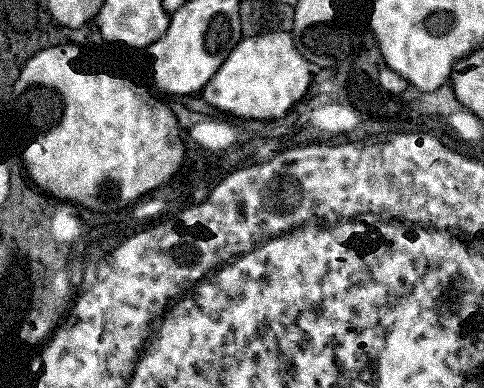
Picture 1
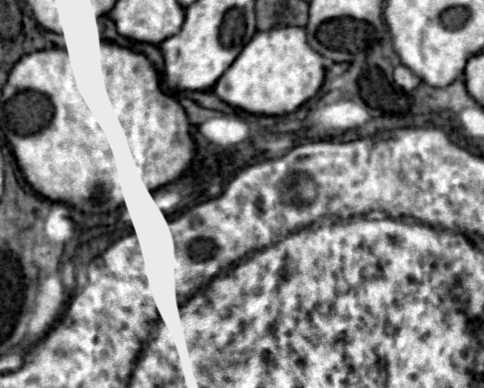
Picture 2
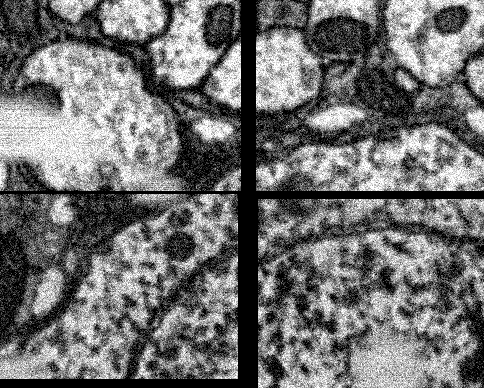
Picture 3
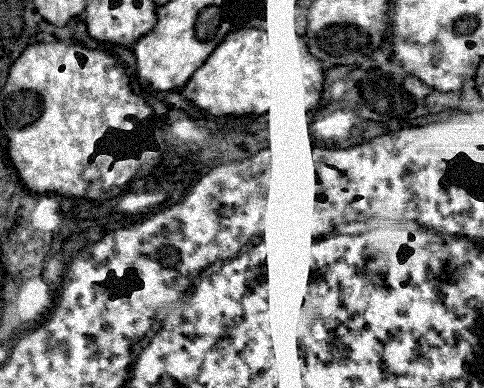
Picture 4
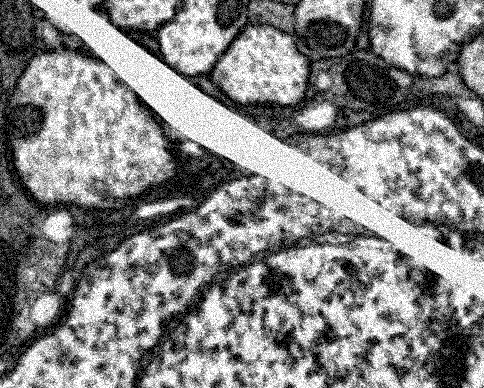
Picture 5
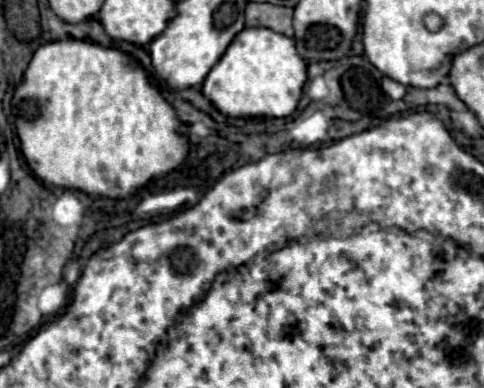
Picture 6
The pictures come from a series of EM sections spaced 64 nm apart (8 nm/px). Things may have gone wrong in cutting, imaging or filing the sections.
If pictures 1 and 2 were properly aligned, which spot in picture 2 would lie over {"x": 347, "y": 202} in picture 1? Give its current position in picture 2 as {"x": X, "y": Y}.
{"x": 359, "y": 198}

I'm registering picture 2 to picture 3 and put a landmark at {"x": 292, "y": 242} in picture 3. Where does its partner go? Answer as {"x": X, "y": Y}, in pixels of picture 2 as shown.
{"x": 296, "y": 231}

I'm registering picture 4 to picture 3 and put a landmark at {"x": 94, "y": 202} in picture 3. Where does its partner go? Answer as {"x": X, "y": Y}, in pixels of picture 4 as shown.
{"x": 78, "y": 211}

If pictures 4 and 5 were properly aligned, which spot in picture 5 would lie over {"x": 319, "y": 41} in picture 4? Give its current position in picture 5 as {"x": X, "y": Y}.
{"x": 305, "y": 38}

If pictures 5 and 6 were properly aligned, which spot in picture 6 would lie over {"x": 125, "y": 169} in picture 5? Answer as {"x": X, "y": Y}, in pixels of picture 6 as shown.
{"x": 133, "y": 155}

